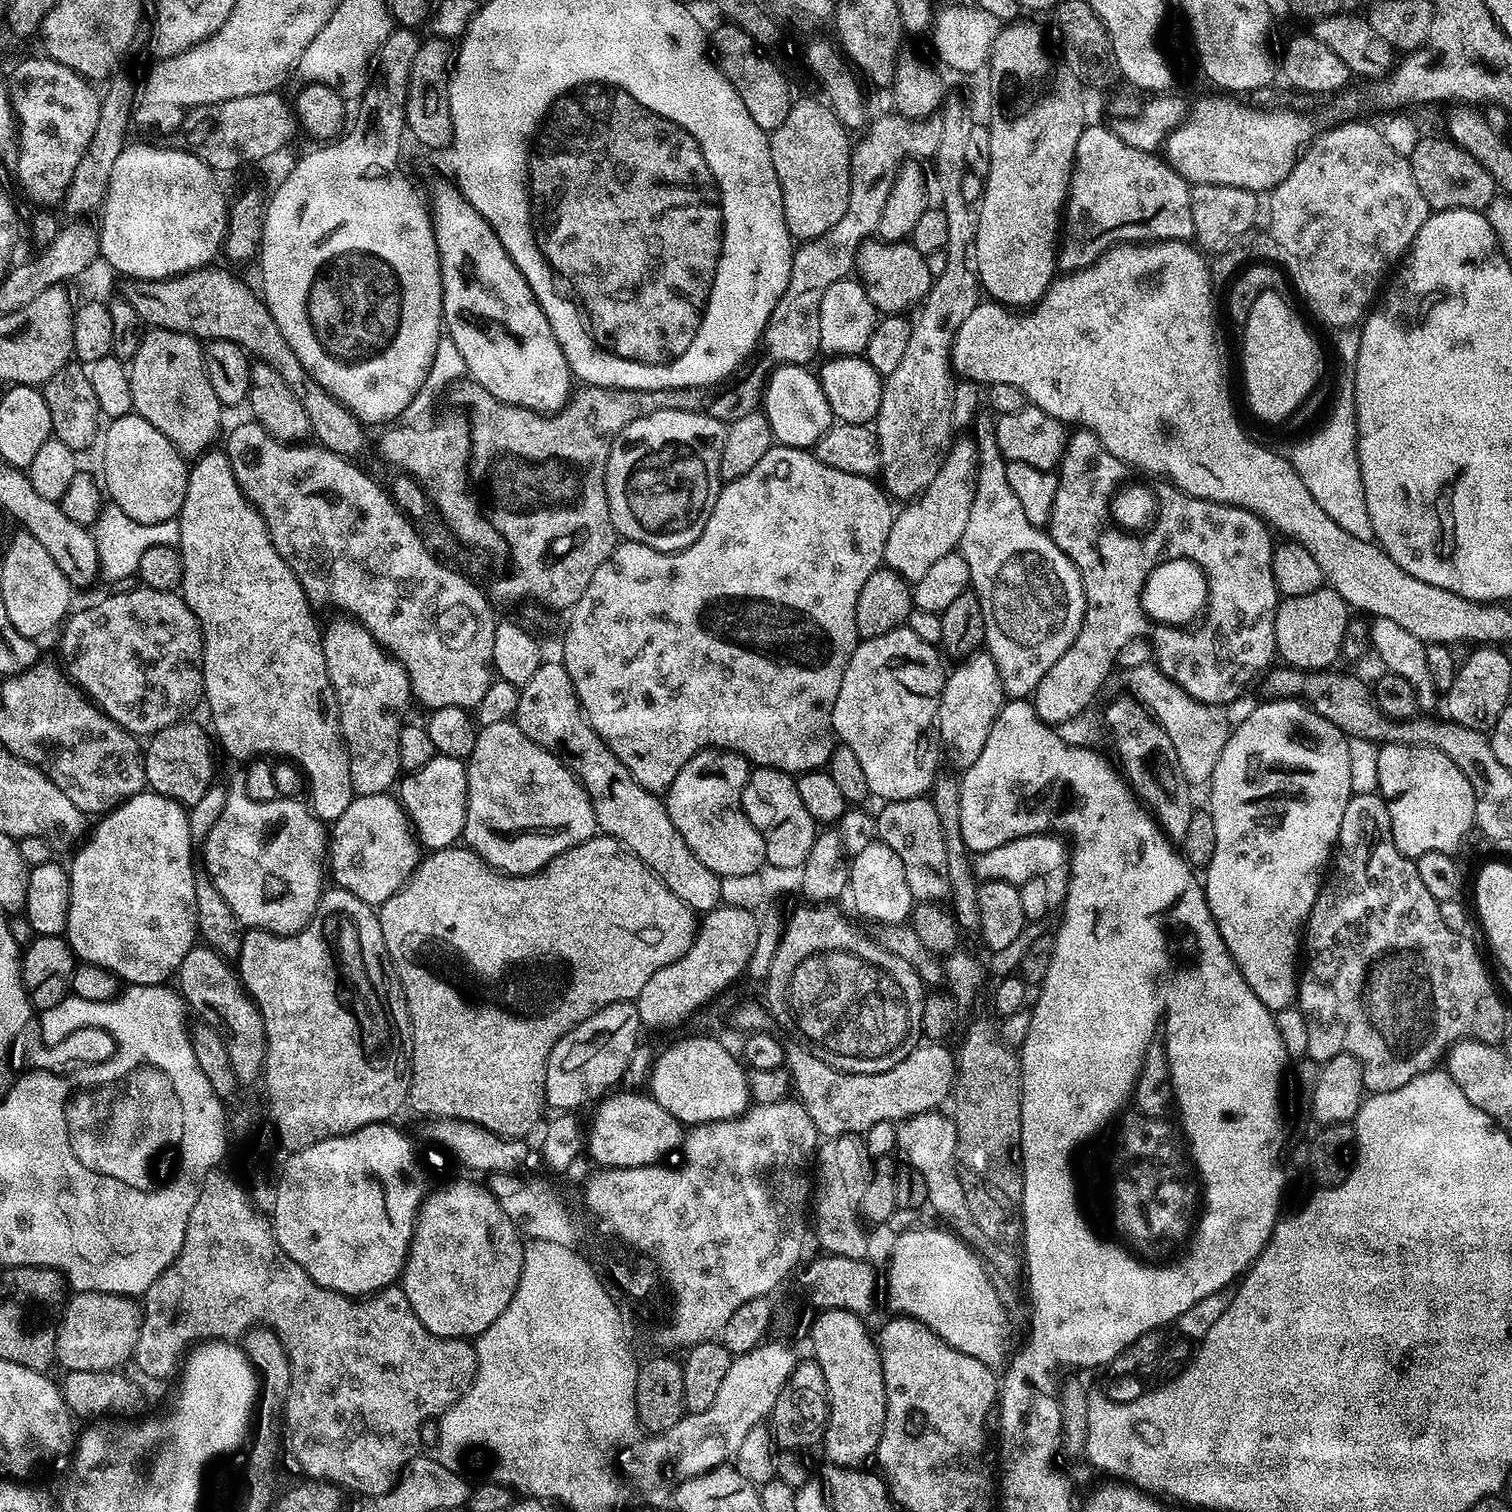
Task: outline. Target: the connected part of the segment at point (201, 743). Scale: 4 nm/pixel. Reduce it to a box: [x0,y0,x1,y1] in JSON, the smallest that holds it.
[142,723,216,806]

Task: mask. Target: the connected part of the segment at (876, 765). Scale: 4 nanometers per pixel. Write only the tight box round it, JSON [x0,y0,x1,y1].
[832,626,946,802]

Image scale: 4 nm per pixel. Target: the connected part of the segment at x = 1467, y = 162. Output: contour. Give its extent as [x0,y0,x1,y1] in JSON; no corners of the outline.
[1410,135,1498,212]

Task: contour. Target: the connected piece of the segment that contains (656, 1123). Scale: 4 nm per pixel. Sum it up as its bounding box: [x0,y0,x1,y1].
[586,1092,682,1168]

